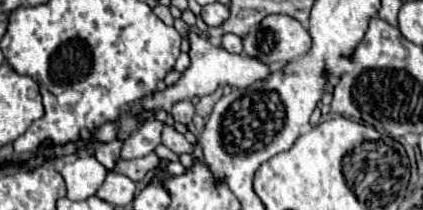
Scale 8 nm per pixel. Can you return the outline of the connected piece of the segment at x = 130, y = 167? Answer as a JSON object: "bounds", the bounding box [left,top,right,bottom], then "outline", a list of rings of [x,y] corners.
{"bounds":[114,151,160,181],"outline":[[[152,151],[150,155],[140,157],[140,159],[132,159],[132,161],[122,161],[120,159],[118,165],[114,167],[114,171],[128,175],[132,181],[140,181],[140,179],[146,177],[146,173],[156,171],[158,165],[160,165],[160,157]]]}

